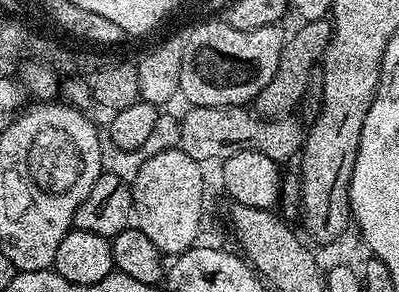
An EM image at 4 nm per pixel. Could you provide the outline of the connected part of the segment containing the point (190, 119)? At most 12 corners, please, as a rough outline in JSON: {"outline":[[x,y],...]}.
{"outline":[[197,105],[182,114],[178,148],[222,163],[252,149],[298,158],[298,116],[247,105]]}

